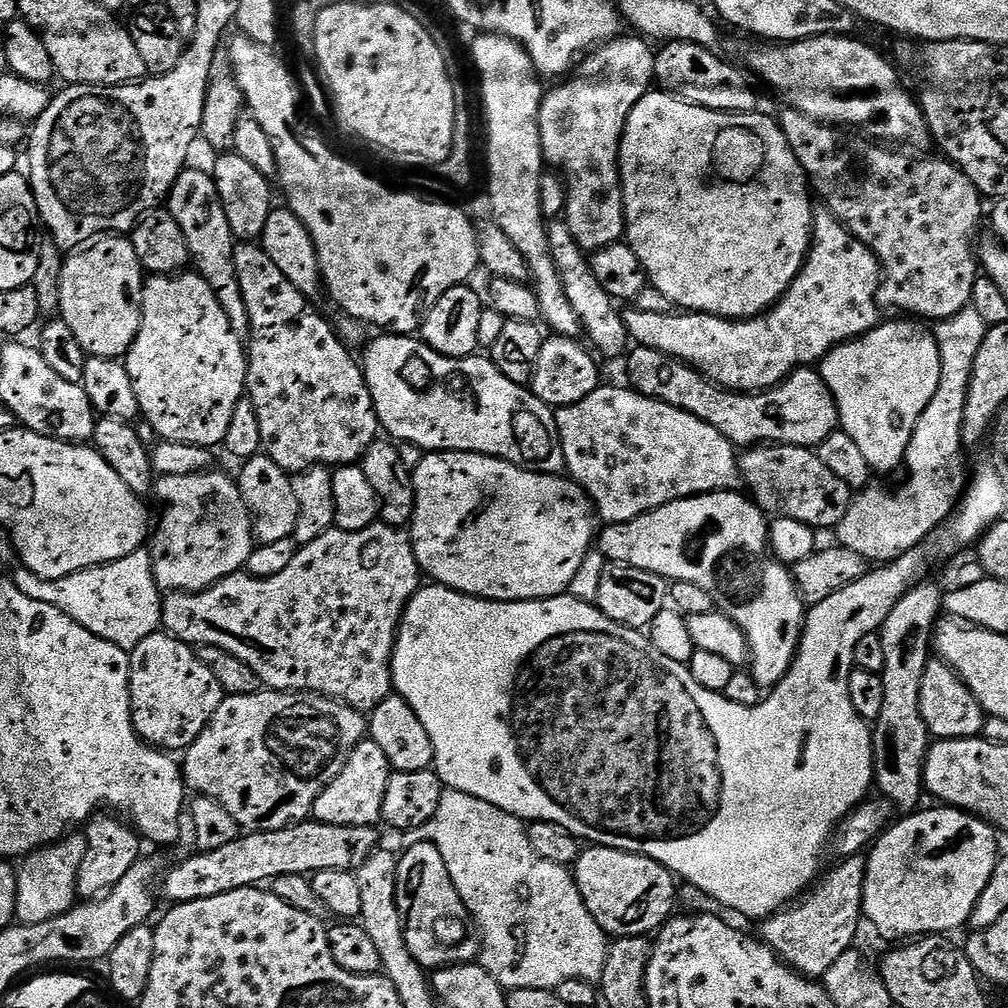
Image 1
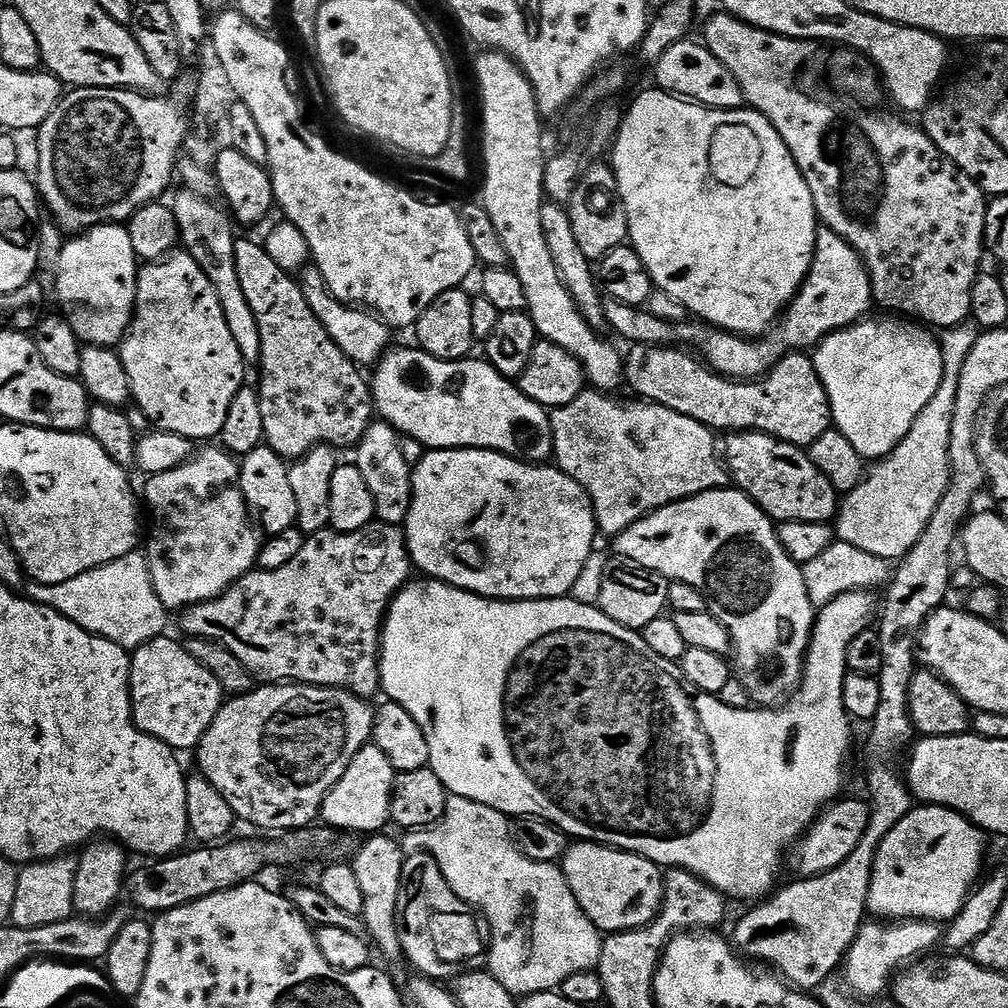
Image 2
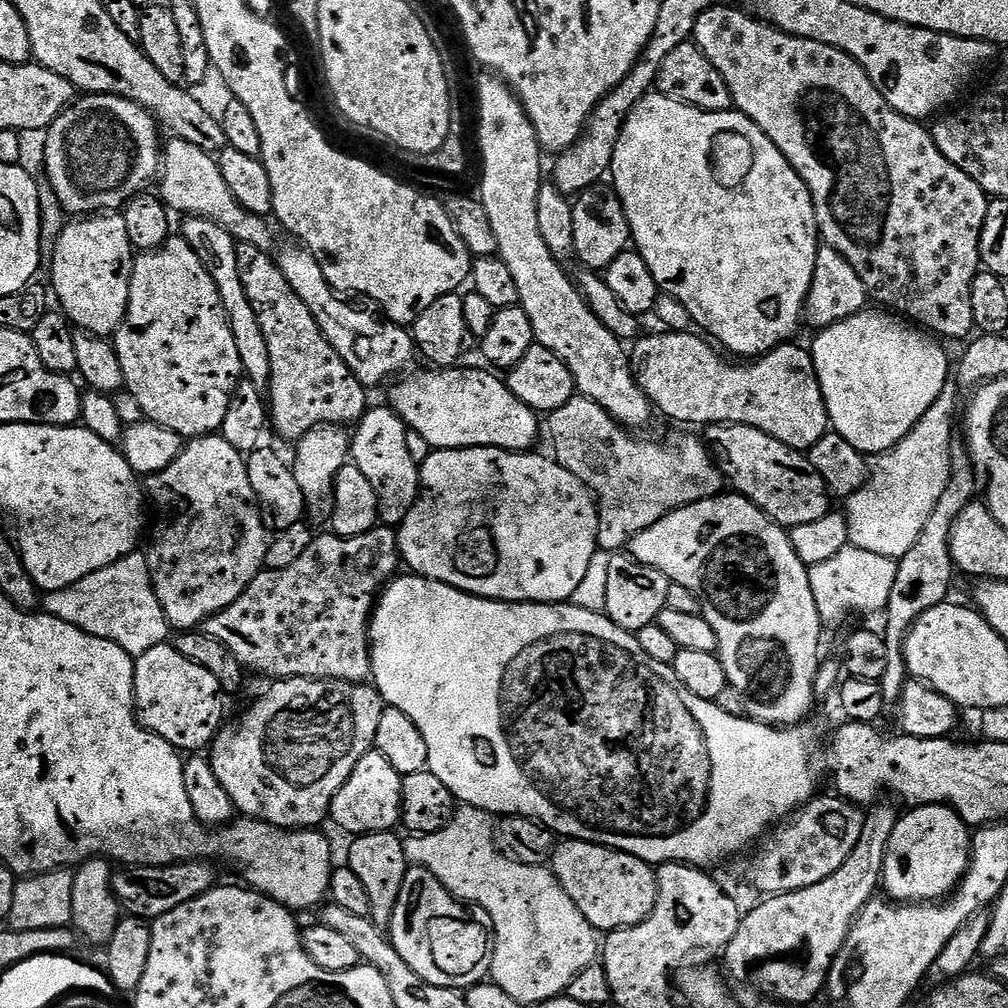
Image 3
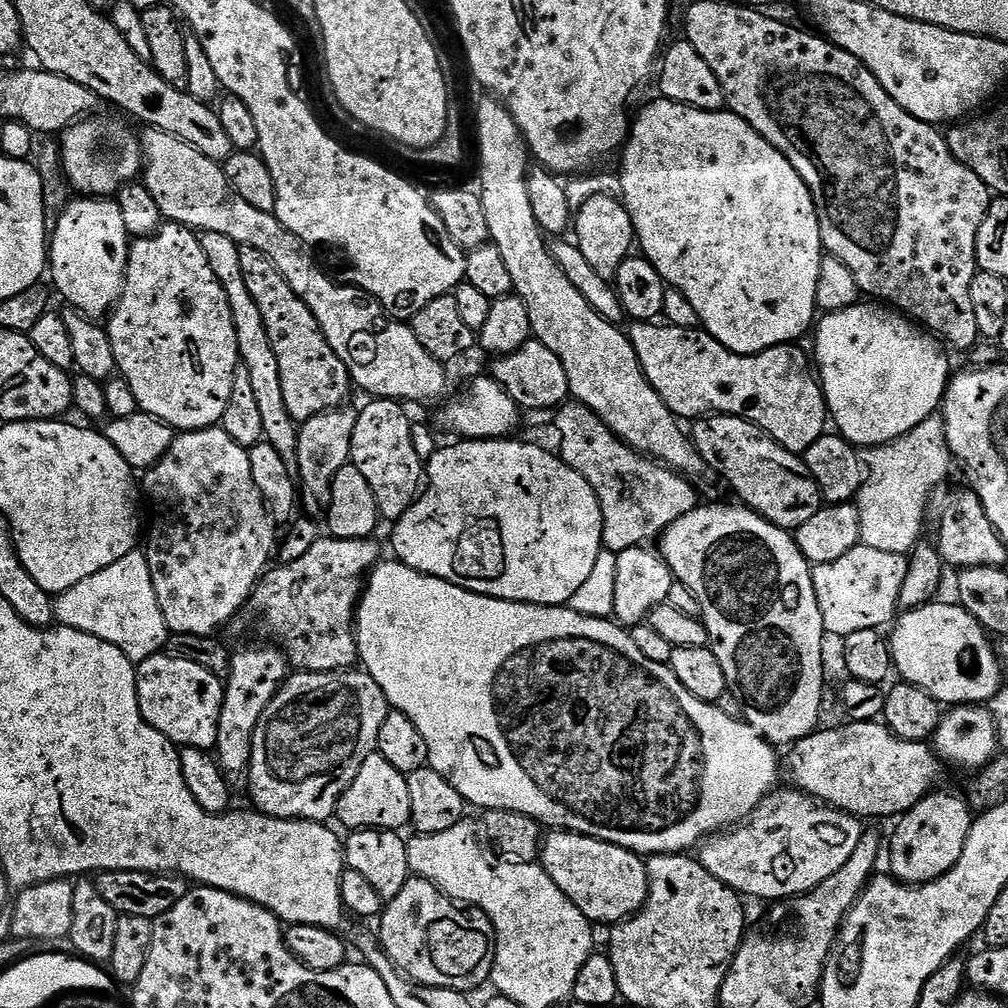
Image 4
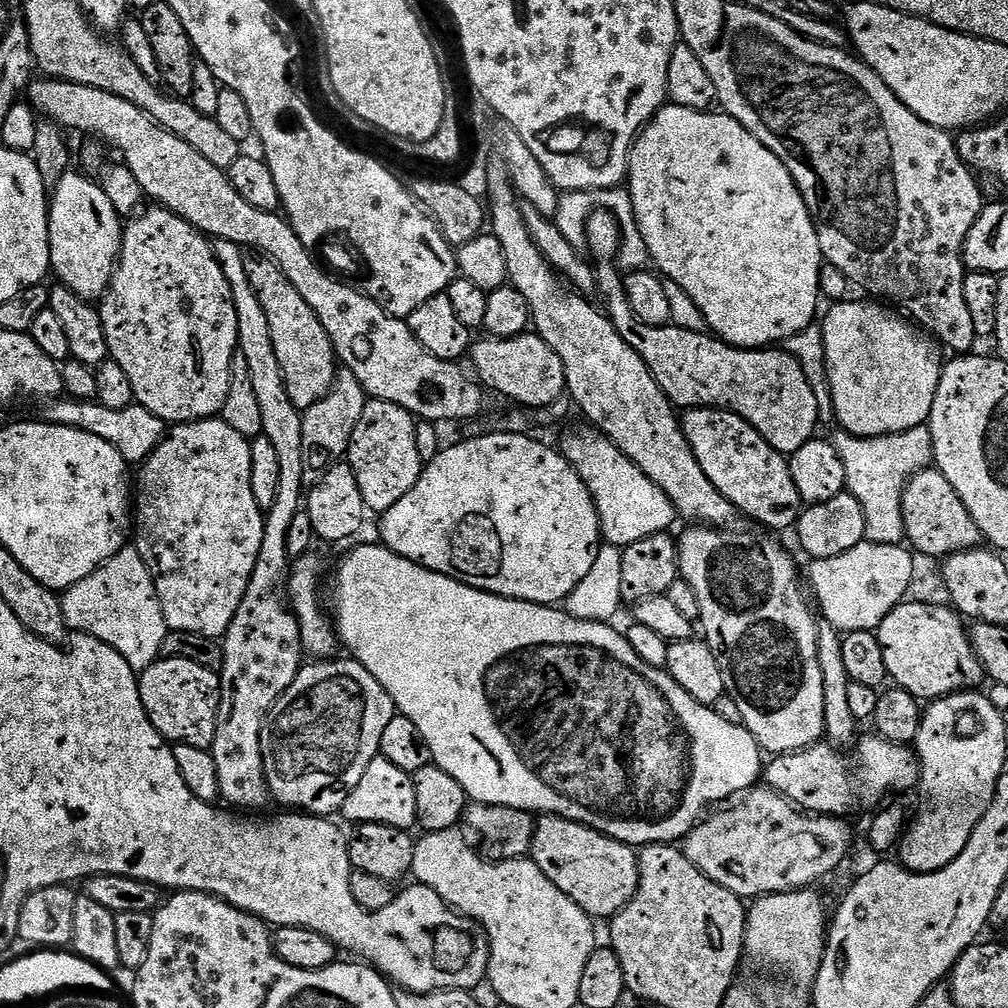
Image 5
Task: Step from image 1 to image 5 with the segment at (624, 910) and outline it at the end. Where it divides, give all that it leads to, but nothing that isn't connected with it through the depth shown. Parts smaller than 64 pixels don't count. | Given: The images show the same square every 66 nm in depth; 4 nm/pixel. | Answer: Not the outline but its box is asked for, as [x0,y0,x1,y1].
[530,815,640,918]

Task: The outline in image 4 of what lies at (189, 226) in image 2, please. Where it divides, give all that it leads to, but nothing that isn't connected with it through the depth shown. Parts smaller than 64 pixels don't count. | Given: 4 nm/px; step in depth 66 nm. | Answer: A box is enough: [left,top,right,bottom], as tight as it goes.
[199,232,298,469]

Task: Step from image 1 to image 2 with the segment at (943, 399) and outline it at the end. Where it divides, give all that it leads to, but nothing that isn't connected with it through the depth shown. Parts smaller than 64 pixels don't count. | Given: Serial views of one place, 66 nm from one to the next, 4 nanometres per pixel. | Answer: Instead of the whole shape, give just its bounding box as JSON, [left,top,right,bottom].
[834,323,978,562]

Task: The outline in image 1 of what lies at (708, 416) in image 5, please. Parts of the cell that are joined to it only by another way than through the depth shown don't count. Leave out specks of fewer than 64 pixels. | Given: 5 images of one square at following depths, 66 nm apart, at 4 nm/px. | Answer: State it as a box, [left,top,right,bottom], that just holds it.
[739,444,854,530]

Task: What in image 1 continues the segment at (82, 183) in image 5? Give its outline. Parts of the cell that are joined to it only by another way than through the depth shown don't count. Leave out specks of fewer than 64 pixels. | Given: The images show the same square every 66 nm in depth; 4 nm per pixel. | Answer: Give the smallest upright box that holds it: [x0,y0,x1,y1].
[60,234,146,360]

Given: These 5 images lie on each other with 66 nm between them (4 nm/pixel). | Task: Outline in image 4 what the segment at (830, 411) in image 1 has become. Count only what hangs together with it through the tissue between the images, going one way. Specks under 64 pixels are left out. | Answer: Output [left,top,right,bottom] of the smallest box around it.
[626,322,830,454]

